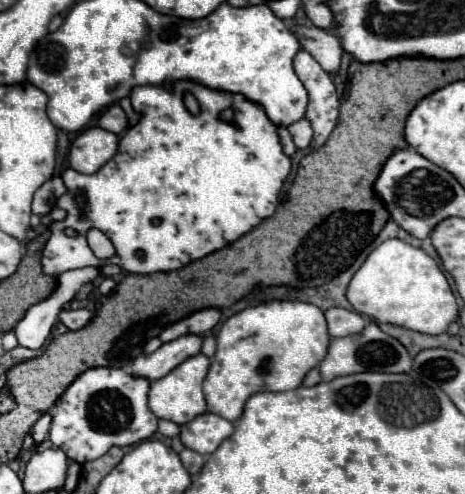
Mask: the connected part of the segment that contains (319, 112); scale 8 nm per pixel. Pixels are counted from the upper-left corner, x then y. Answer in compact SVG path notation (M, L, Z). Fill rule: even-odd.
M299 50L293 60L293 68L305 90L309 92L309 106L305 118L311 122L315 132L311 146L317 148L329 138L331 130L337 124L339 98L330 74L317 64L317 60L309 52Z

